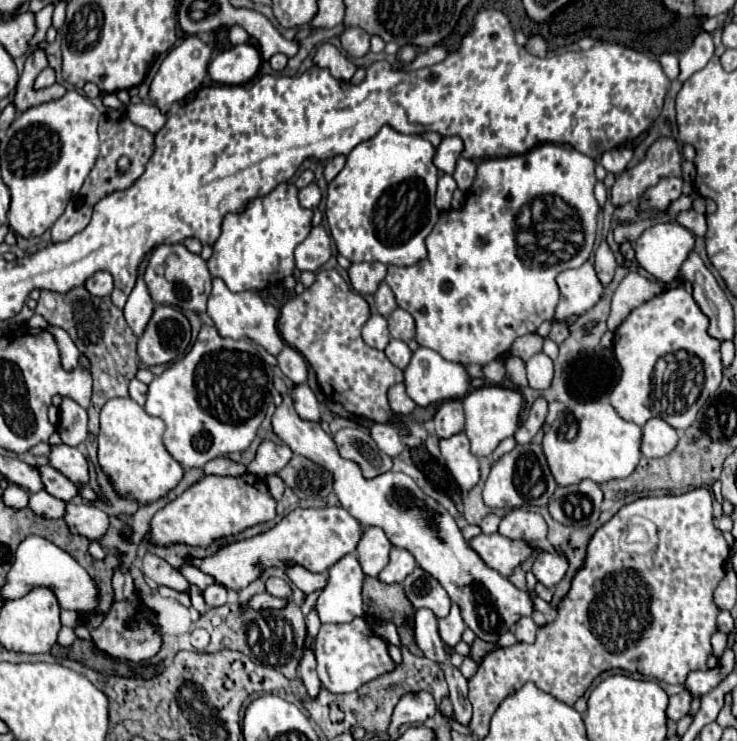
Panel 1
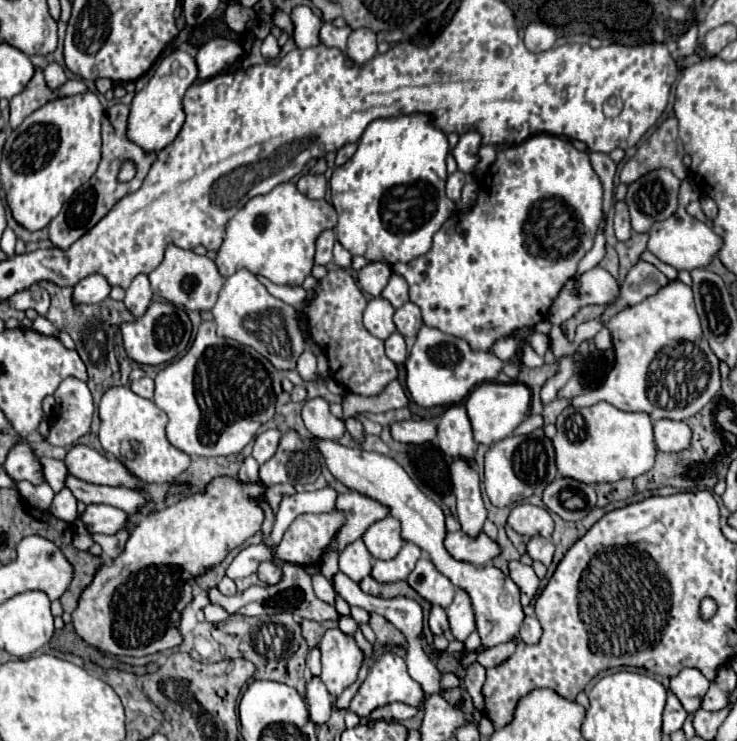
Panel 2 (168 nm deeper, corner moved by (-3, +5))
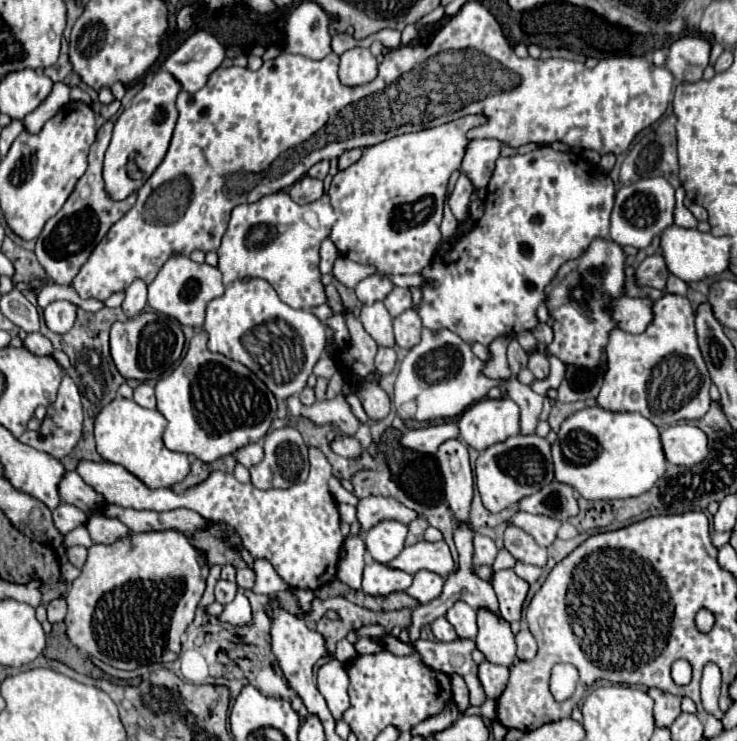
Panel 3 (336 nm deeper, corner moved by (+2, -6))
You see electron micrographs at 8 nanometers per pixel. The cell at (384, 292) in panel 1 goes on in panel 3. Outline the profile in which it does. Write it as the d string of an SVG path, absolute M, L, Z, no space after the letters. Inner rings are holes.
M394 287L392 293L384 299L384 305L386 305L386 309L388 309L388 313L392 317L398 317L400 313L404 313L406 309L412 307L412 293L410 293L410 289Z

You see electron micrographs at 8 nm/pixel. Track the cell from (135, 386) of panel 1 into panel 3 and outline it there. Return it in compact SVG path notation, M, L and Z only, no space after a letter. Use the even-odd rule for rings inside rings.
M140 383L134 389L134 401L146 409L154 409L156 407L156 397L154 397L154 387L150 383Z

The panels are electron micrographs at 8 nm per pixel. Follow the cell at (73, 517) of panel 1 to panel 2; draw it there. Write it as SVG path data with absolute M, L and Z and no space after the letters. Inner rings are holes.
M89 504L81 520L91 534L115 534L125 526L127 514L109 504Z

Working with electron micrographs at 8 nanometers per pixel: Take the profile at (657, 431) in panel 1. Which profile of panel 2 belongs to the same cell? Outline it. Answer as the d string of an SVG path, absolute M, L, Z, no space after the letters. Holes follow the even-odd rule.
M657 420L653 424L655 446L663 452L681 452L689 446L691 430L685 422L677 420Z

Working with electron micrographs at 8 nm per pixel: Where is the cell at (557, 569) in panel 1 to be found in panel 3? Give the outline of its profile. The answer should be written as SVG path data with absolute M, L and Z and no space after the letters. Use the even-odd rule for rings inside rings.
M508 521L508 527L504 531L504 547L518 561L532 563L532 565L538 565L538 567L546 565L548 551L544 547L540 547L530 533L522 531L520 527L514 527L510 521Z

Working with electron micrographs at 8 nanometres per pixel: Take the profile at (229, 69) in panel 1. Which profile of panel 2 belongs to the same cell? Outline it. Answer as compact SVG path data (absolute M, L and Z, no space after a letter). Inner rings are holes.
M215 38L211 42L207 42L205 46L199 48L195 60L199 66L199 78L207 80L211 76L221 74L223 70L231 68L235 62L239 62L243 58L245 50L241 48L241 44L233 42L233 40L225 40L225 38Z

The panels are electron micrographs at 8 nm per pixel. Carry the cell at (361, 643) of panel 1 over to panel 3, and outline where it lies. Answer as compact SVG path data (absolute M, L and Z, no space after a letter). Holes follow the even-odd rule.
M330 659L326 665L322 665L318 671L318 689L326 699L334 719L340 721L344 711L350 707L348 673L344 669L344 663L340 663L338 659Z

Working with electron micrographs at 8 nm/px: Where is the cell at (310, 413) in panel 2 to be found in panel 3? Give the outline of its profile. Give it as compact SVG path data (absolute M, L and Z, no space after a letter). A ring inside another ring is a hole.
M340 435L334 443L330 443L330 447L338 453L338 455L344 455L348 459L360 459L364 449L360 445L360 441L356 437L348 437L348 435Z

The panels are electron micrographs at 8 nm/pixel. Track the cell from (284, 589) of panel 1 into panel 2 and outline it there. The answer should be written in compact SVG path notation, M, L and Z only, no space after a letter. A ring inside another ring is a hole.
M263 562L259 564L259 570L257 570L257 576L261 582L265 584L279 584L279 580L283 578L283 572L279 566L271 564L271 562Z

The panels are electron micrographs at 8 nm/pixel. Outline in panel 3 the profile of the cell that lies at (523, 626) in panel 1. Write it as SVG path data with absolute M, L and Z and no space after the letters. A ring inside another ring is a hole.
M522 629L518 635L516 635L516 645L518 645L518 659L520 661L530 661L534 659L536 655L536 639L534 635L528 631L528 629Z

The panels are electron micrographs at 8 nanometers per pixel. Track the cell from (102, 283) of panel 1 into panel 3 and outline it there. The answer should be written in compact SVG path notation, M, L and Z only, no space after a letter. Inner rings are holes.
M54 301L54 303L50 303L42 313L46 327L50 331L54 331L54 333L60 333L60 335L70 331L72 325L74 325L74 319L76 319L76 309L78 307L74 303L70 303L70 301Z

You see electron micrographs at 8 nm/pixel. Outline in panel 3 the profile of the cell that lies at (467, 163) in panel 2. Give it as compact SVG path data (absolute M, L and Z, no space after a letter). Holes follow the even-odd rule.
M476 139L470 143L462 161L462 171L470 177L476 189L484 189L488 185L502 147L504 143L498 139Z

